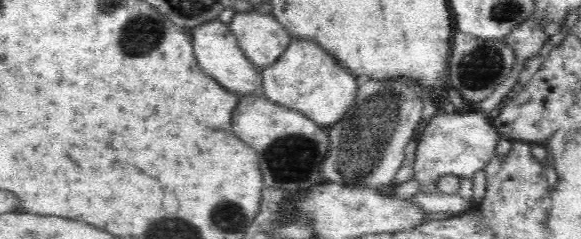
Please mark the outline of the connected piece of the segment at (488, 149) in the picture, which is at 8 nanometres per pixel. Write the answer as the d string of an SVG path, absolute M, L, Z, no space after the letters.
M482 111L466 114L445 114L438 112L424 127L424 132L415 149L412 181L416 181L421 194L435 194L437 181L443 175L455 175L463 179L473 179L473 173L483 170L493 158L497 158L495 147L501 136L496 133L488 115Z

